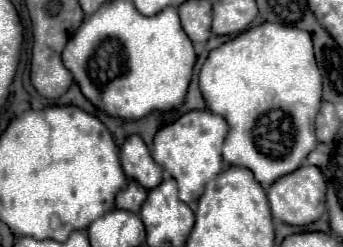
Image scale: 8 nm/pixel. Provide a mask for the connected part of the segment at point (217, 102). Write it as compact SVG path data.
M262 23L240 33L210 51L200 71L200 91L208 111L222 115L230 127L222 149L224 163L250 169L260 185L272 185L276 179L296 171L318 143L314 119L322 103L322 75L314 59L308 31L278 23Z

